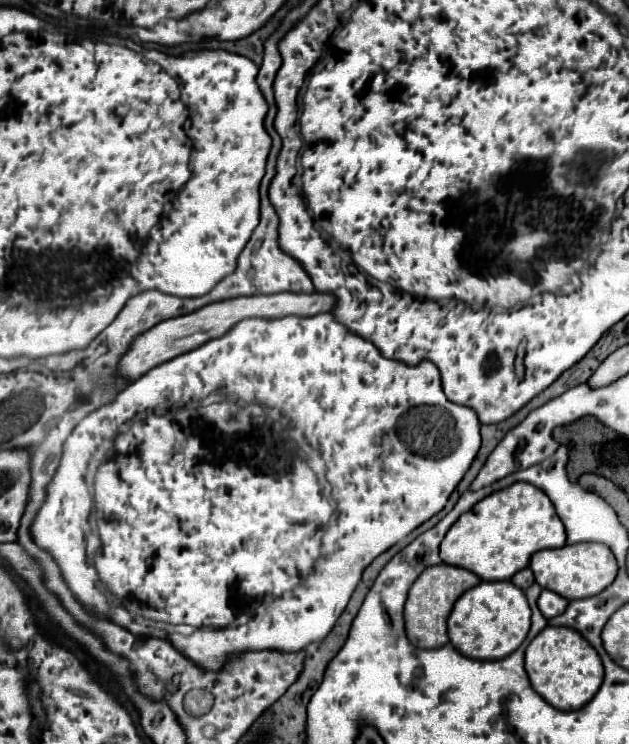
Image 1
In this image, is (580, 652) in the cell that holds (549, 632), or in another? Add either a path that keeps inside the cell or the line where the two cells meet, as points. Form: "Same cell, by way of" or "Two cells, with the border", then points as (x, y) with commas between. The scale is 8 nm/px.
Same cell, by way of (575, 637), (577, 646)

